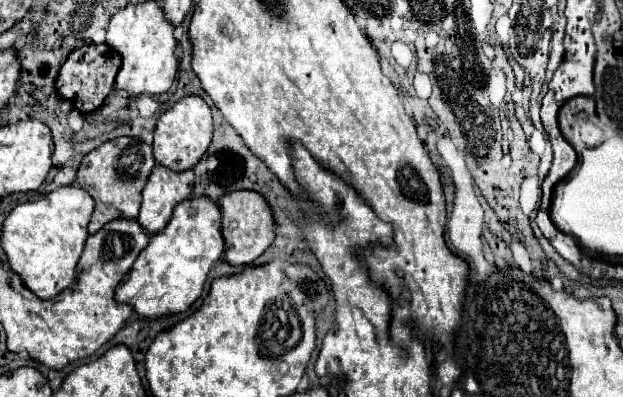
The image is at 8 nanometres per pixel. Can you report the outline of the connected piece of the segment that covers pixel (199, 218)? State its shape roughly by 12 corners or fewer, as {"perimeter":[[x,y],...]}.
{"perimeter":[[218,202],[176,204],[116,288],[146,318],[200,298],[226,242]]}

